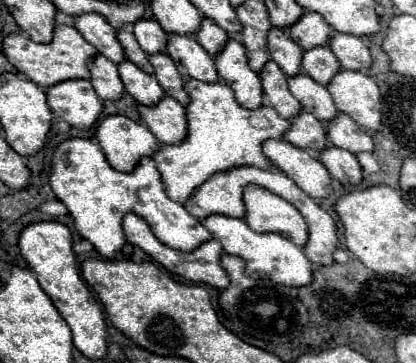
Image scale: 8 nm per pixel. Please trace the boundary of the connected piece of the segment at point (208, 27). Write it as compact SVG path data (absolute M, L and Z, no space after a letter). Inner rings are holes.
M208 17L202 21L202 27L194 37L196 37L196 41L200 41L200 45L204 45L204 49L210 55L220 53L226 47L226 41L228 41L228 33Z

